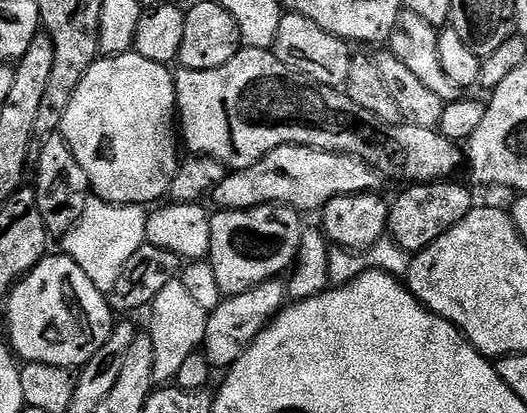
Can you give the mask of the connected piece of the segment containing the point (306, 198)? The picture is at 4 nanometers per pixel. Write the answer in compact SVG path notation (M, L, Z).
M280 146L267 152L263 160L251 164L251 168L226 173L225 179L211 191L211 199L213 198L217 210L246 210L274 205L290 206L298 212L317 212L332 198L380 191L381 182L383 183L382 175L372 170L362 158L352 158L350 154L334 154L332 150L313 150L310 146Z

